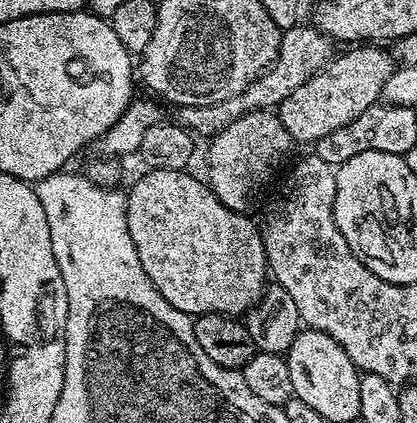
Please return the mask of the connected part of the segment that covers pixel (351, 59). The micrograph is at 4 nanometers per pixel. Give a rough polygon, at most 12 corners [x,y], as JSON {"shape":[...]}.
{"shape":[[382,45],[334,55],[277,107],[314,144],[382,99],[397,62]]}

